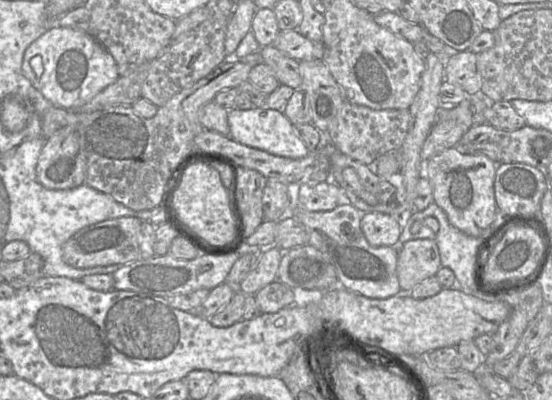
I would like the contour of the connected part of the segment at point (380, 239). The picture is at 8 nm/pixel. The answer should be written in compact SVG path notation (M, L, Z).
M366 212L361 219L361 230L371 246L396 247L401 235L398 220L381 212Z

